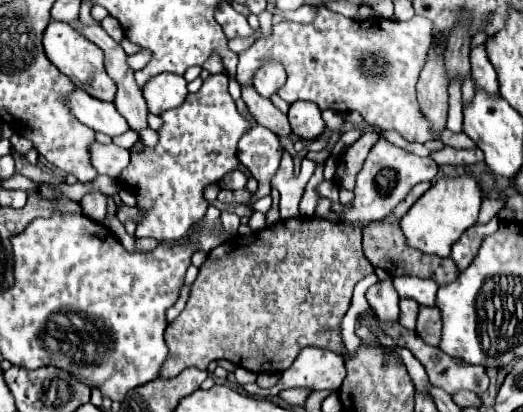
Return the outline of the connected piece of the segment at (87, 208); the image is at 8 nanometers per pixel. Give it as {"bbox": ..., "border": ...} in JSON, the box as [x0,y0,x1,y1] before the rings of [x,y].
{"bbox":[80,191,106,223],"border":[[[94,191],[94,193],[88,193],[86,197],[82,197],[80,201],[82,205],[82,213],[92,219],[92,221],[98,221],[102,223],[104,221],[104,215],[106,215],[106,195]]]}

